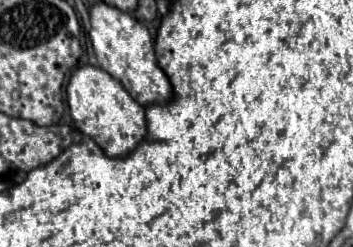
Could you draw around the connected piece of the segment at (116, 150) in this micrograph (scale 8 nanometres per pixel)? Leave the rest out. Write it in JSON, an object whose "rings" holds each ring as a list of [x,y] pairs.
{"rings":[[[86,64],[72,72],[66,88],[66,100],[76,128],[82,134],[88,134],[112,158],[132,152],[146,136],[144,108],[124,90],[122,82],[98,66]]]}

